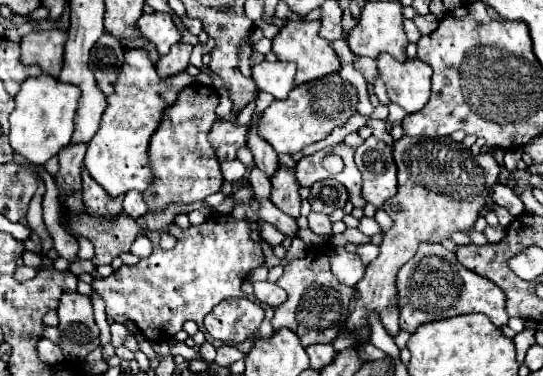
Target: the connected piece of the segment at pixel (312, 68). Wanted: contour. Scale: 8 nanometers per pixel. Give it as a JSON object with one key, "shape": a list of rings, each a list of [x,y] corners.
{"shape":[[[286,19],[284,27],[280,29],[280,33],[272,39],[272,51],[276,53],[276,57],[280,61],[294,61],[298,65],[296,69],[296,85],[316,79],[316,77],[324,77],[330,75],[332,71],[340,69],[340,59],[336,55],[336,51],[332,49],[332,45],[326,39],[320,39],[318,31],[320,31],[320,21],[292,21]]]}

